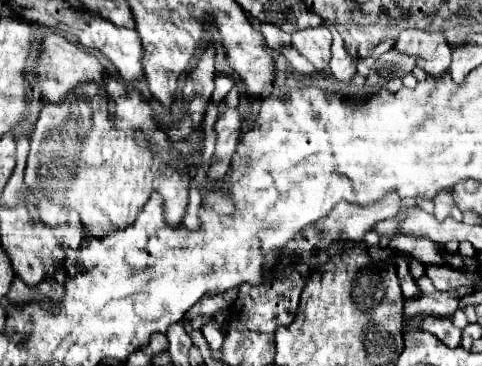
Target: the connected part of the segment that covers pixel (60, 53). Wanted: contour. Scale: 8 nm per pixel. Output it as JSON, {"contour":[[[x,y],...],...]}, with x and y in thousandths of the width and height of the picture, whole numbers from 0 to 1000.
{"contour":[[[100,93],[95,98],[91,126],[87,126],[87,142],[83,142],[79,180],[75,180],[75,202],[79,202],[83,224],[87,224],[87,235],[83,235],[87,251],[95,262],[108,262],[112,279],[129,279],[149,240],[158,240],[162,230],[174,230],[174,224],[195,224],[203,235],[216,235],[220,230],[216,197],[220,191],[203,169],[203,158],[195,148],[187,148],[178,131],[141,115],[124,93]]]}

